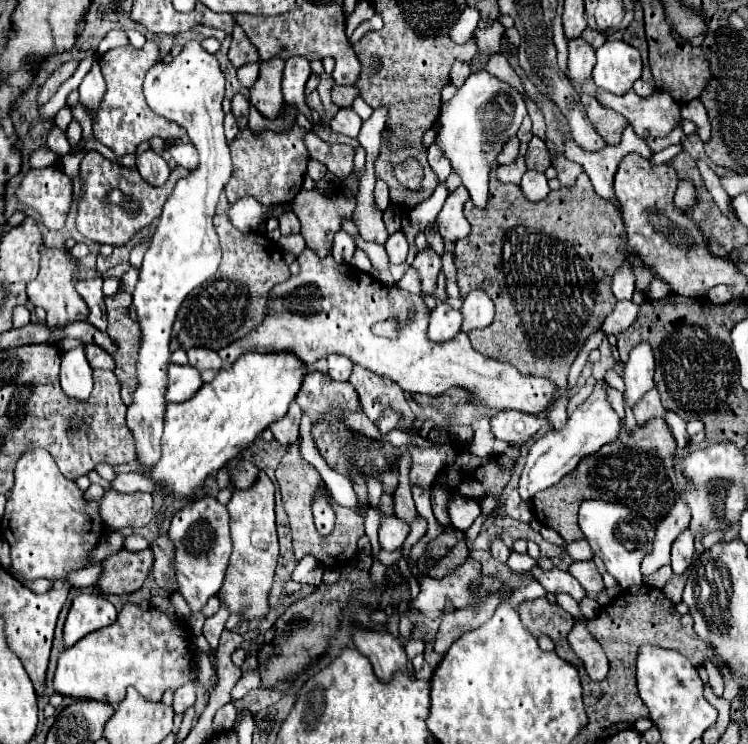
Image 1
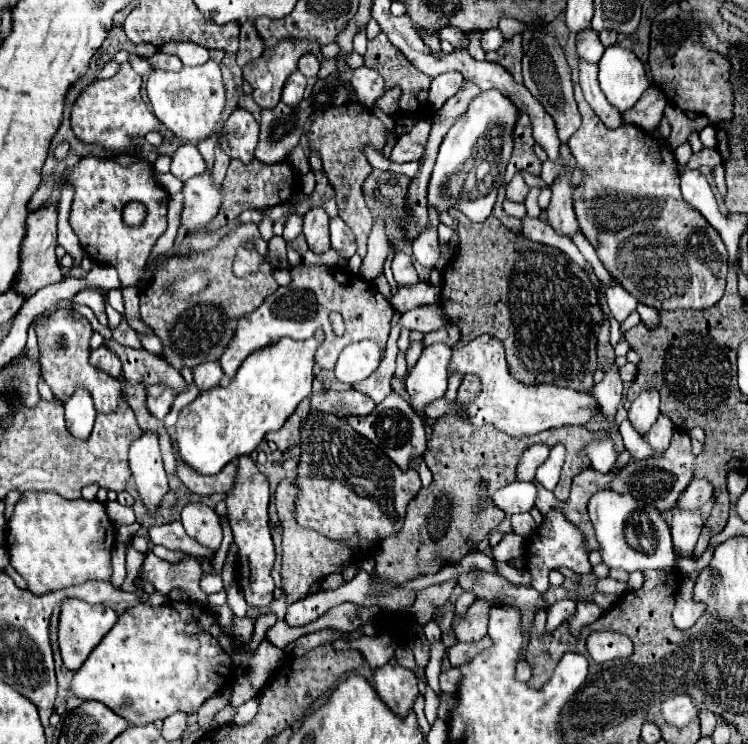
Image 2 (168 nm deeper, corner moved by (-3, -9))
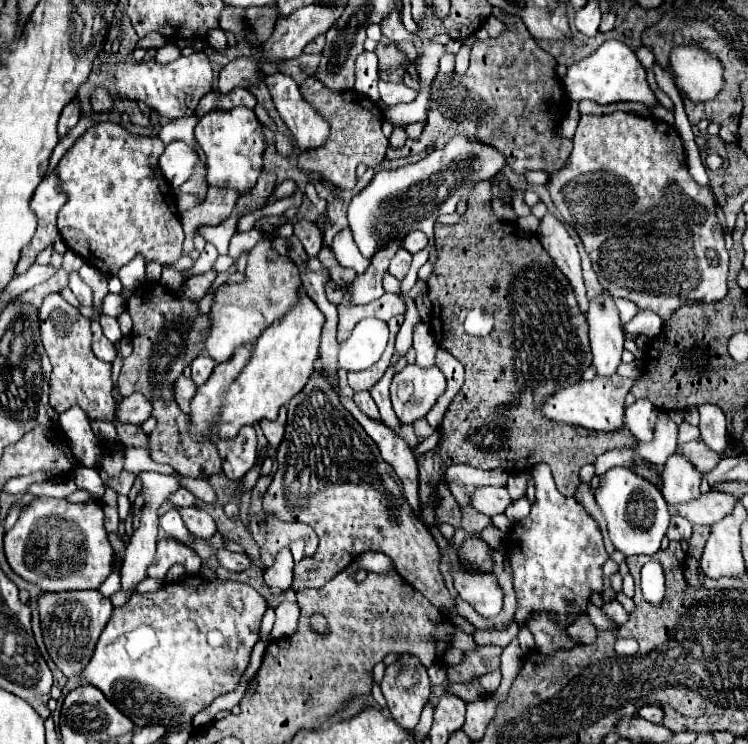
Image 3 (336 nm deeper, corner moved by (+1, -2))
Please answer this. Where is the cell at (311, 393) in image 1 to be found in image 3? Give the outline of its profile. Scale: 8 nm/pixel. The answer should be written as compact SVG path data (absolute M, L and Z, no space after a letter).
M358 391L358 393L354 393L354 401L356 401L356 405L358 405L368 417L380 419L378 407L376 407L376 403L374 403L374 399L372 399L372 395L370 395L368 391Z

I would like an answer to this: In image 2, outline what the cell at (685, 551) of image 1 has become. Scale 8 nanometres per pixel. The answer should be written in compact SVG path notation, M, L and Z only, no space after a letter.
M670 510L670 528L672 528L672 540L674 546L682 552L682 558L692 556L692 550L696 546L696 540L702 532L702 516L700 510Z

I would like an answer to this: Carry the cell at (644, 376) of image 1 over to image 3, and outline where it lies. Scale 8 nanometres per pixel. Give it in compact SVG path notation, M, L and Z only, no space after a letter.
M636 399L634 405L626 407L624 423L638 441L650 441L656 425L656 415L658 411L648 399Z

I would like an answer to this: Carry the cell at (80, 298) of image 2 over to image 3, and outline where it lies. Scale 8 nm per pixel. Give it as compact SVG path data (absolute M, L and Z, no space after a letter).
M70 273L70 283L68 287L72 289L72 293L76 295L76 299L82 303L82 305L92 305L92 289L80 279L78 273Z

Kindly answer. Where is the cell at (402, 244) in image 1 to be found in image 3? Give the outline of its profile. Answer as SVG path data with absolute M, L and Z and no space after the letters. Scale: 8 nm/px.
M400 249L390 261L390 267L388 267L390 275L394 275L398 281L402 281L410 269L410 261L412 261L412 255L406 249Z

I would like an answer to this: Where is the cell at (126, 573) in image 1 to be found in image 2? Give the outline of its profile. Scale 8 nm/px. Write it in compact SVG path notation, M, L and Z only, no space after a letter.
M148 552L144 564L142 564L142 574L148 582L154 584L156 590L162 594L168 594L172 588L180 588L188 592L188 598L192 602L206 604L206 594L200 590L200 578L202 578L202 564L196 558L182 558L180 562L172 564L168 560L162 560Z

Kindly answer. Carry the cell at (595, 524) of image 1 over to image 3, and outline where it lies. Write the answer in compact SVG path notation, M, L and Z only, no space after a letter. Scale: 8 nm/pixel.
M614 467L600 477L600 485L596 489L596 503L604 513L608 537L620 553L624 553L626 557L654 555L660 549L660 541L666 535L670 523L670 513L668 505L664 503L664 497L654 483L636 475L630 469Z

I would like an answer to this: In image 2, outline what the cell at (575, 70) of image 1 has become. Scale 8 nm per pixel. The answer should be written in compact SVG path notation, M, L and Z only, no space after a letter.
M588 28L588 30L582 30L578 36L576 36L576 46L578 46L578 54L582 58L586 58L588 62L598 62L604 54L604 46L598 38L598 32Z

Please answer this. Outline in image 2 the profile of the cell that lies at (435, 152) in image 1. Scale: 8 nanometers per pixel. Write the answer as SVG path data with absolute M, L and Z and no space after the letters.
M430 212L430 226L420 234L420 238L416 238L412 242L412 250L414 250L414 258L424 264L424 266L434 266L440 254L438 248L438 238L434 234L434 228L438 226L438 220L434 216L434 212Z

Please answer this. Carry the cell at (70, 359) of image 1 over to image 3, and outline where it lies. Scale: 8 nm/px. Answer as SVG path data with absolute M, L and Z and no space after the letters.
M74 405L68 411L60 413L60 427L66 433L76 459L80 459L84 467L92 467L92 463L96 463L96 459L100 457L102 445L100 439L94 435L90 419L82 411L82 407Z

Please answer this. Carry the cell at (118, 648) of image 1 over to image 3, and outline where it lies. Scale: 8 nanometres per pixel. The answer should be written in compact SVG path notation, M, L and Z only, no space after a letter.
M186 575L180 581L164 583L156 593L132 593L124 607L114 609L96 643L90 663L82 671L82 679L98 687L106 699L138 727L154 723L164 727L182 727L218 695L236 689L244 669L248 667L250 651L258 643L258 629L266 609L266 599L246 583L220 579L208 583L200 575Z

